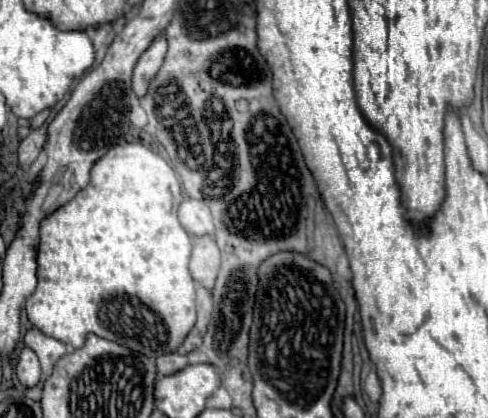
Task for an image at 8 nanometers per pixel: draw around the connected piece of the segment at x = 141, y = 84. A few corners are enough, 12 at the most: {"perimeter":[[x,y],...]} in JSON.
{"perimeter":[[160,35],[138,59],[132,75],[136,97],[144,97],[164,63],[166,39]]}

